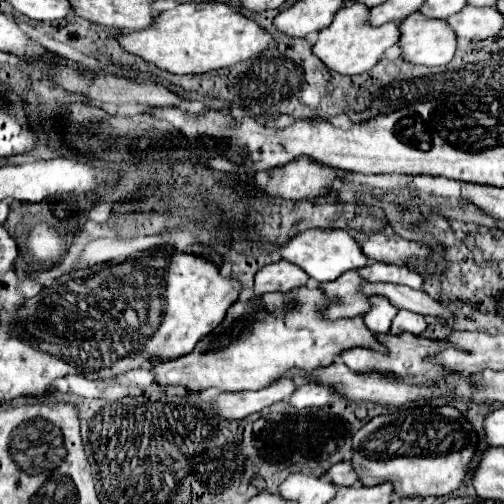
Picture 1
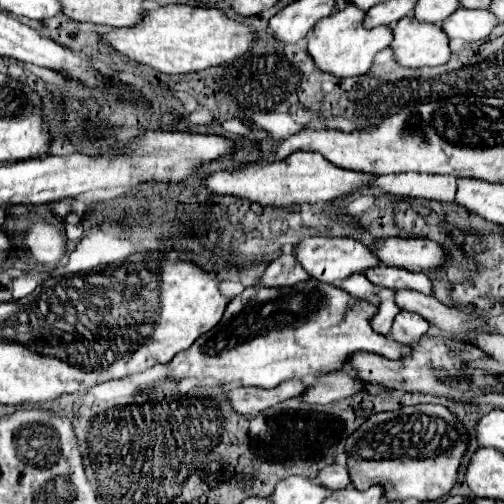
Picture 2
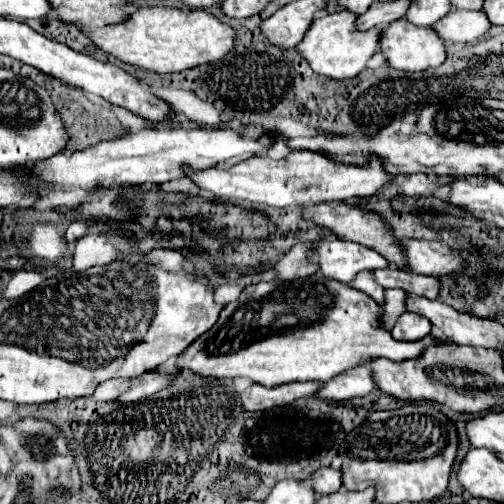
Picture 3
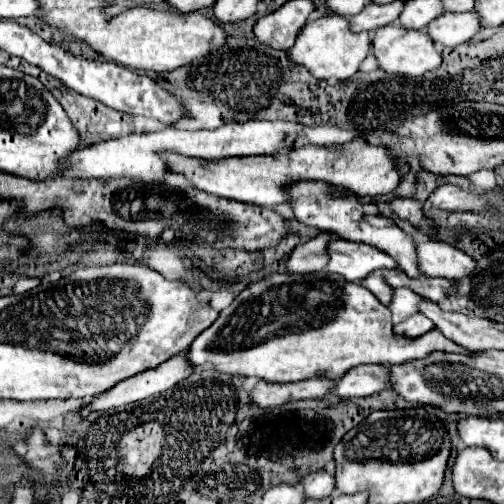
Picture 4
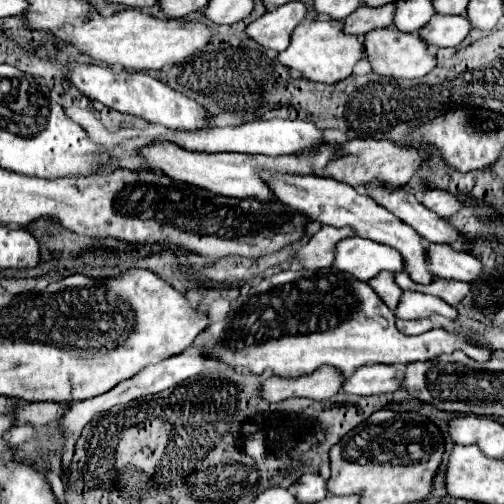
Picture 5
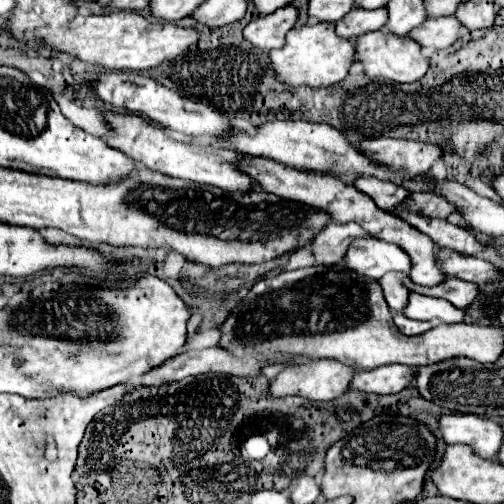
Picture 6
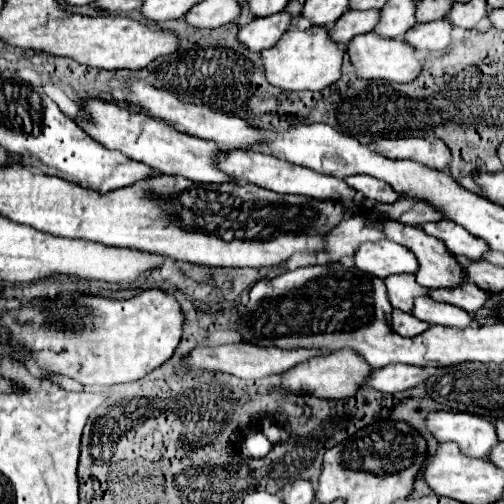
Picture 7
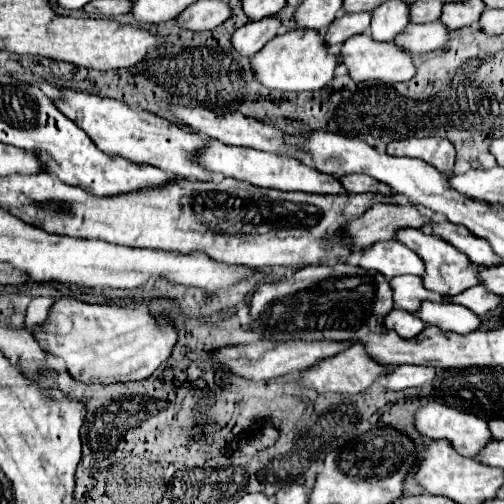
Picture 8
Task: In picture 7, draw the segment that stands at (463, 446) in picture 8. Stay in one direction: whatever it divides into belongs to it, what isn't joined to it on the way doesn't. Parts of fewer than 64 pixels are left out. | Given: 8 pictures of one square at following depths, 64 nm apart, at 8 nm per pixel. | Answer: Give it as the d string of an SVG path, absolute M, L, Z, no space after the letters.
M430 412L428 430L440 442L456 442L472 458L488 458L490 450L500 442L492 422L468 412Z

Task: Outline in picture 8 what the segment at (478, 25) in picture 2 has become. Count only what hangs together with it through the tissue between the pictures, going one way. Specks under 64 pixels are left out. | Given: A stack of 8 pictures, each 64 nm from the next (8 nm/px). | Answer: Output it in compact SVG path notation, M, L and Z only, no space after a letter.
M436 20L428 24L410 24L394 42L412 54L424 54L442 48L448 42L448 34L448 28Z

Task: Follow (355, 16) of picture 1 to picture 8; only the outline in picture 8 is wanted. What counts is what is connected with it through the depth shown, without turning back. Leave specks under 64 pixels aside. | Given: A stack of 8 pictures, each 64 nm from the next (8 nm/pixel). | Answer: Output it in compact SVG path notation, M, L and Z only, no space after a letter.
M310 28L290 30L282 36L276 36L258 54L252 56L252 68L256 72L256 78L266 88L276 88L284 92L320 90L334 78L336 66L338 66L338 56L330 54L322 34Z

